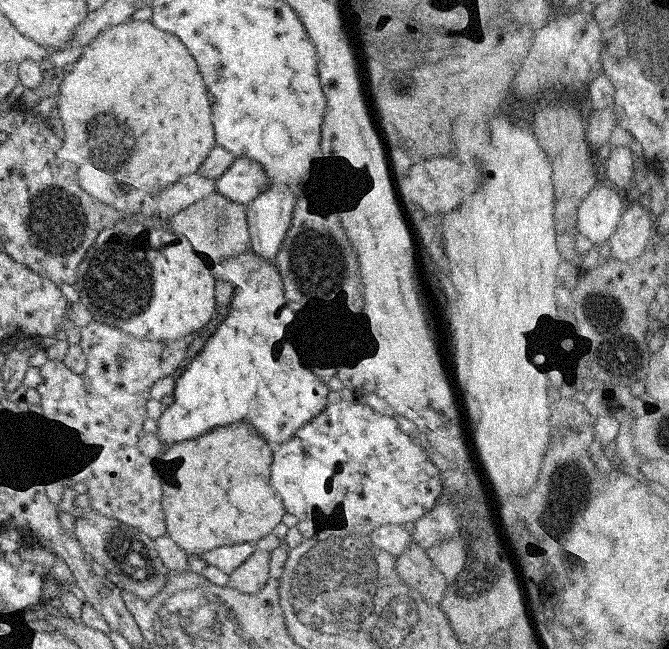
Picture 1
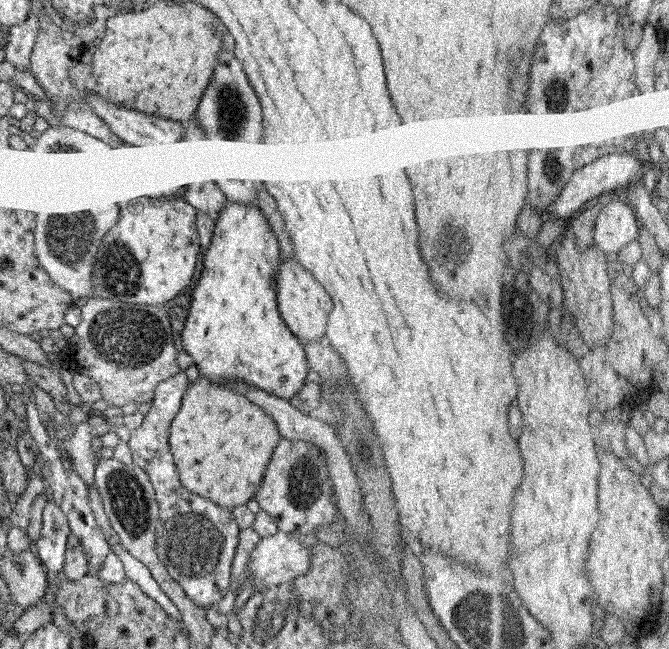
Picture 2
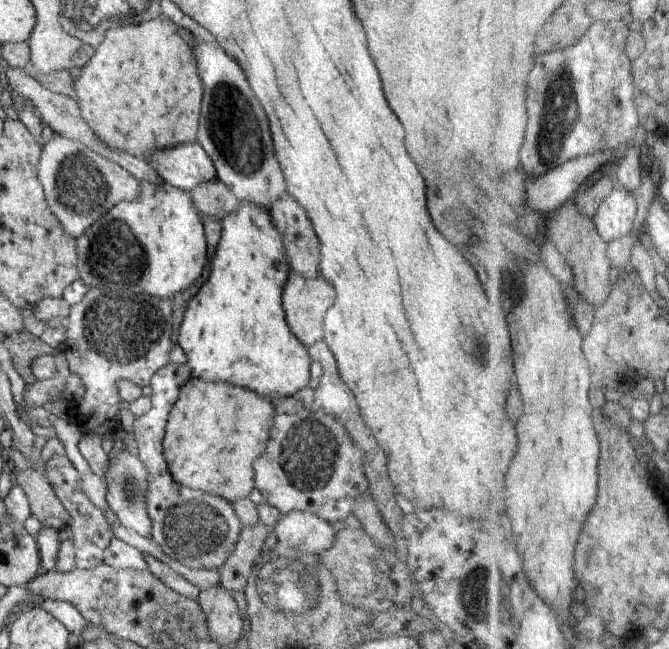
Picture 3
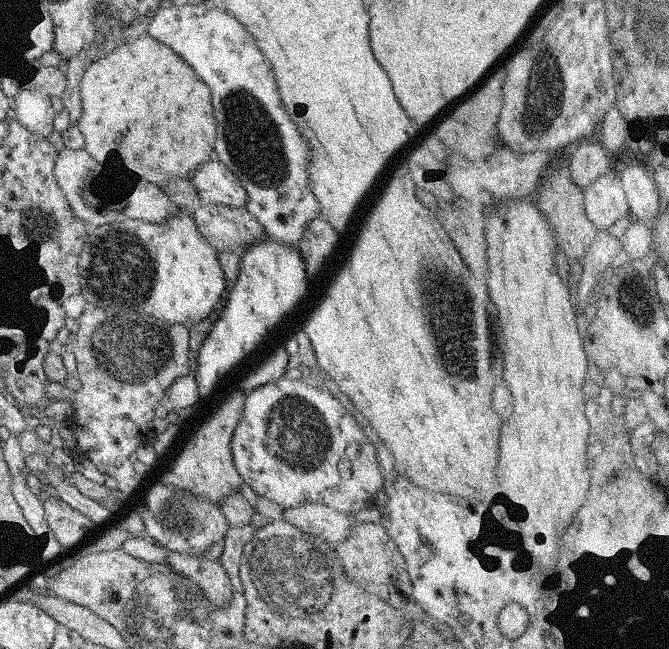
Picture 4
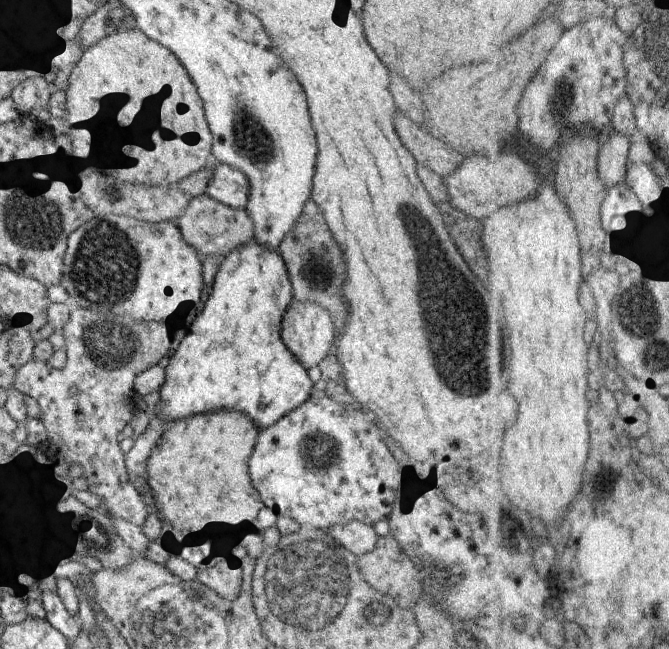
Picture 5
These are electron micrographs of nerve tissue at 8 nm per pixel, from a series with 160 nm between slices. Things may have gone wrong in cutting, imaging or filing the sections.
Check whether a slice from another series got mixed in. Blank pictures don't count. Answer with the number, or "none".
none

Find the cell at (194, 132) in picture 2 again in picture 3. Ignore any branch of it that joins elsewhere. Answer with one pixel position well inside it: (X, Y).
(213, 199)

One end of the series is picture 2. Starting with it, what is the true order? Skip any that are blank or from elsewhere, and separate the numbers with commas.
2, 3, 4, 5, 1

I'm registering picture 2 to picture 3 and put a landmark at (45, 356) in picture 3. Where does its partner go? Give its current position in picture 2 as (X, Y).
(46, 366)

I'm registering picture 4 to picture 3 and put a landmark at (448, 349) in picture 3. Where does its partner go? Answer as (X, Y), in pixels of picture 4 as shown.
(432, 334)

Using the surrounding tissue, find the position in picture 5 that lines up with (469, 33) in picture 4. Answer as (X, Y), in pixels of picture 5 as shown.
(459, 24)

